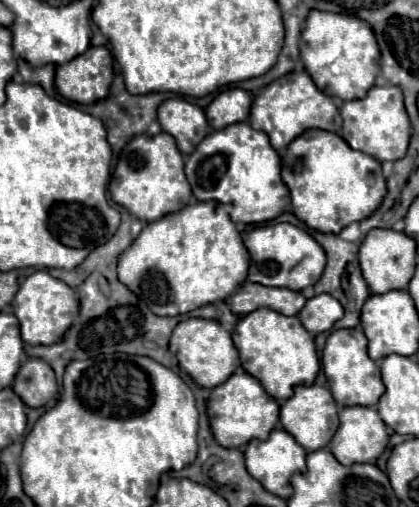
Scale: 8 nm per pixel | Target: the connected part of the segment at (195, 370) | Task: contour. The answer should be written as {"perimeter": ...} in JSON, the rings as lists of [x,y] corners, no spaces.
{"perimeter":[[[187,318],[175,326],[175,332],[169,340],[171,352],[179,360],[179,368],[183,368],[199,386],[215,388],[227,380],[239,366],[239,354],[233,346],[231,334],[217,322],[205,318]]]}

